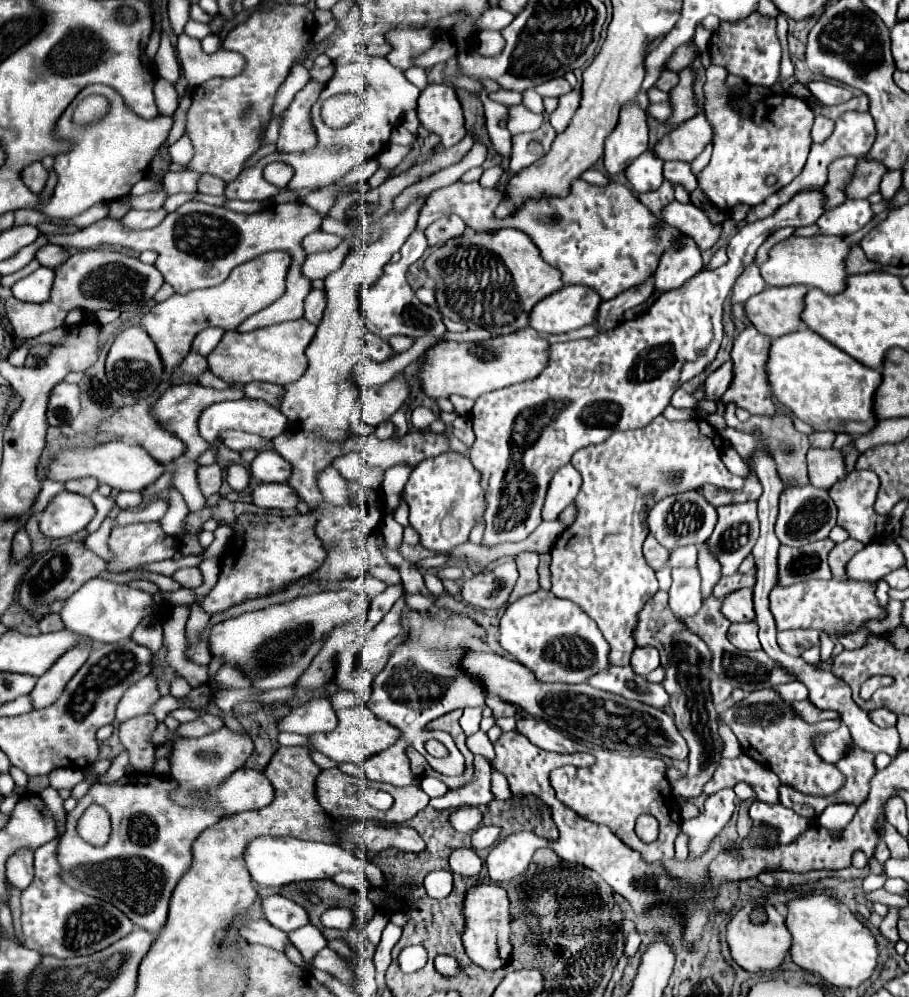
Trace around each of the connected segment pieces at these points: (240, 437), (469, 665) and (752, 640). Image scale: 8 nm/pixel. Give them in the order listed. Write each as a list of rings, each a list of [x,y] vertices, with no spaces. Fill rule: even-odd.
[[[237,430],[223,432],[221,440],[223,440],[225,446],[229,446],[231,450],[237,450],[237,452],[241,452],[241,450],[249,450],[249,448],[253,448],[253,450],[257,450],[257,452],[267,450],[267,448],[273,448],[273,442],[271,442],[271,440],[261,438],[261,436],[257,436],[257,434],[237,432]]]
[[[467,648],[461,656],[461,670],[477,680],[485,692],[497,694],[499,698],[523,708],[527,714],[549,720],[553,726],[571,734],[573,738],[589,744],[603,746],[607,750],[617,752],[635,752],[635,750],[651,750],[663,754],[673,760],[687,758],[687,742],[679,734],[673,716],[665,710],[625,700],[623,696],[613,696],[611,692],[601,692],[597,688],[589,688],[589,684],[545,684],[537,680],[529,668],[517,664],[517,660],[497,656],[493,652],[471,650]]]
[[[731,624],[729,640],[741,650],[761,650],[761,642],[757,638],[757,624]]]

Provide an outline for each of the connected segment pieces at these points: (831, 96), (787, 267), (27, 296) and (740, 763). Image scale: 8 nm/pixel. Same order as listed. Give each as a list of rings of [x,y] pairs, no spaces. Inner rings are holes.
[[[809,82],[807,88],[825,106],[835,106],[835,104],[847,102],[853,96],[853,92],[849,88],[841,88],[841,86],[829,84],[829,82]]]
[[[890,210],[876,215],[864,228],[849,236],[811,236],[811,238],[787,238],[775,244],[769,252],[769,260],[761,266],[761,276],[769,286],[793,286],[805,284],[809,288],[821,288],[825,294],[839,294],[847,288],[847,268],[845,260],[849,256],[849,248],[860,242],[869,230],[887,217]]]
[[[41,266],[33,274],[29,274],[27,278],[15,282],[11,292],[17,300],[23,300],[23,302],[45,302],[51,292],[53,276],[55,276],[53,270]]]
[[[739,754],[737,758],[723,758],[713,778],[703,786],[703,794],[711,796],[717,792],[717,788],[733,788],[739,782],[749,782],[755,788],[759,800],[779,802],[777,792],[781,780],[775,776],[775,772],[745,754]]]

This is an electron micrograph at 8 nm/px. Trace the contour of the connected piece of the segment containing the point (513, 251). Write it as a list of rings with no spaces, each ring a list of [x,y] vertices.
[[[517,228],[497,230],[493,234],[477,232],[473,236],[459,236],[455,238],[453,252],[449,250],[449,256],[441,256],[441,252],[429,256],[425,270],[437,284],[437,302],[443,316],[449,316],[455,322],[463,322],[469,328],[485,328],[491,334],[509,334],[529,326],[529,314],[535,304],[565,286],[561,280],[561,270],[547,264],[541,258],[539,248],[525,232]]]

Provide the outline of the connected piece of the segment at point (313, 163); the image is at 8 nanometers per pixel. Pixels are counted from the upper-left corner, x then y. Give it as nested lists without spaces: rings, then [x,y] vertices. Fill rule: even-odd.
[[[355,54],[353,58],[337,58],[333,62],[335,66],[335,74],[333,78],[325,84],[319,100],[313,104],[313,126],[317,132],[317,144],[309,150],[309,152],[299,152],[299,154],[281,154],[281,152],[273,152],[271,156],[263,156],[257,164],[255,170],[251,170],[251,184],[241,184],[241,192],[231,192],[227,194],[229,200],[269,200],[273,196],[279,194],[279,188],[269,184],[263,178],[263,168],[269,162],[285,162],[289,166],[295,168],[295,174],[287,186],[287,190],[321,190],[327,188],[331,184],[335,184],[339,178],[343,178],[347,172],[351,172],[353,168],[361,166],[365,160],[375,158],[389,142],[391,130],[395,128],[399,116],[403,116],[403,112],[413,110],[415,102],[419,98],[419,88],[413,86],[405,74],[391,66],[385,58],[375,58],[375,56],[367,56],[367,54]],[[341,92],[351,92],[355,96],[359,96],[359,102],[363,106],[361,114],[355,118],[353,124],[345,126],[345,128],[329,128],[323,118],[321,118],[321,104],[323,100],[327,100],[327,96],[335,96]],[[331,146],[339,146],[341,150],[333,152]]]

